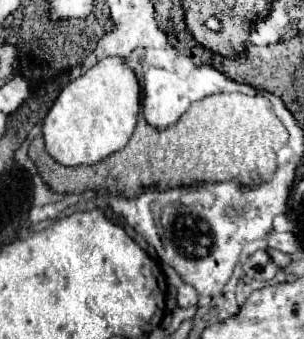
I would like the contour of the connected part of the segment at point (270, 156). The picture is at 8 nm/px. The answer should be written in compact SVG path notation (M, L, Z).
M213 94L209 98L203 98L201 102L195 102L177 124L169 126L169 130L153 130L151 126L145 126L145 118L139 118L135 132L125 148L113 152L105 160L97 162L97 166L57 166L49 154L45 154L45 146L41 142L41 136L35 136L29 146L29 158L37 166L39 176L43 182L57 194L83 194L87 190L107 190L117 192L123 198L135 198L143 188L151 186L157 190L169 190L177 186L195 186L199 182L225 182L235 180L241 186L241 190L251 190L263 182L269 182L277 170L277 152L287 144L287 130L281 124L281 120L271 112L271 102L265 94L257 96L245 96L245 94Z

